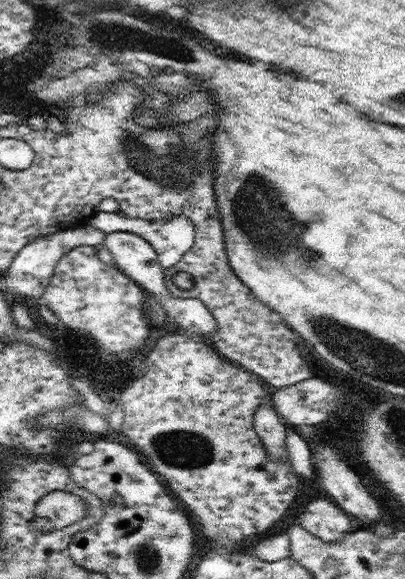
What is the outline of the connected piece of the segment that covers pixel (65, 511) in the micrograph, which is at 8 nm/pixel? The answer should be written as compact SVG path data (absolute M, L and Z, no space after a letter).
M52 491L44 495L36 509L32 511L32 529L34 531L60 531L68 525L78 523L86 517L86 501L78 495Z

